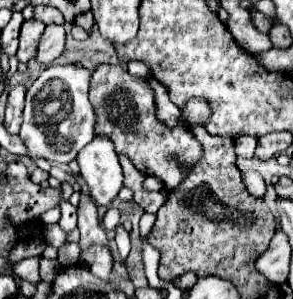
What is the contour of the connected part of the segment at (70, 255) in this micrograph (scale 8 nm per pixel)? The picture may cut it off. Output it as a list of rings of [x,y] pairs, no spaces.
[[[66,241],[66,243],[58,249],[58,263],[60,263],[62,267],[64,267],[64,265],[70,265],[70,263],[78,263],[78,257],[80,257],[78,243]]]

